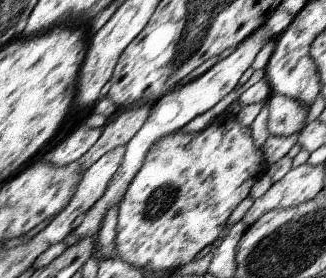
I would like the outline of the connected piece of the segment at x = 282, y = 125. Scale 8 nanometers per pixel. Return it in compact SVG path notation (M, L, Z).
M272 94L268 103L268 130L271 135L288 137L298 133L306 124L309 105L282 94Z

